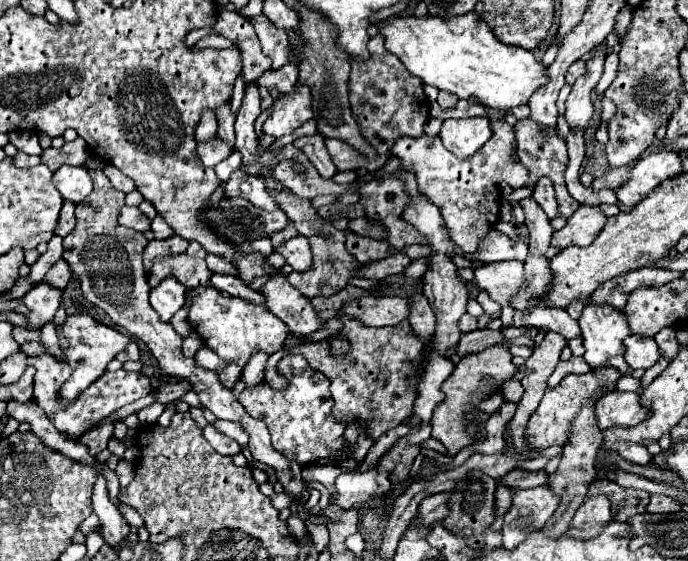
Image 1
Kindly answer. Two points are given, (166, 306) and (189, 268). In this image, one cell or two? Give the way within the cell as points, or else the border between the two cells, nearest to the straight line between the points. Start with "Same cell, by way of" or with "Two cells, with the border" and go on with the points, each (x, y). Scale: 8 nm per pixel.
Two cells, with the border (151, 288), (157, 287), (162, 279), (172, 276), (176, 277), (189, 290)

